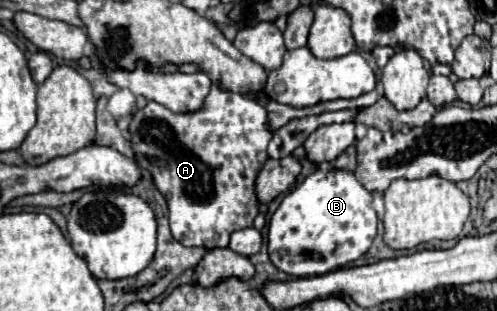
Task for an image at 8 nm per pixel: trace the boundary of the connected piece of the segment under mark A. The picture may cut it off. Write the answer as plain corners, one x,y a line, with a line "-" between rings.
212,85
200,111
174,113
156,101
148,101
144,109
134,113
128,129
132,133
132,149
136,161
144,171
152,175
154,185
168,201
170,229
176,241
204,249
228,247
230,233
252,227
252,221
258,215
254,179
260,171
260,165
264,165
268,159
266,147
272,139
272,131
268,131
268,113
262,105
246,99
240,93

